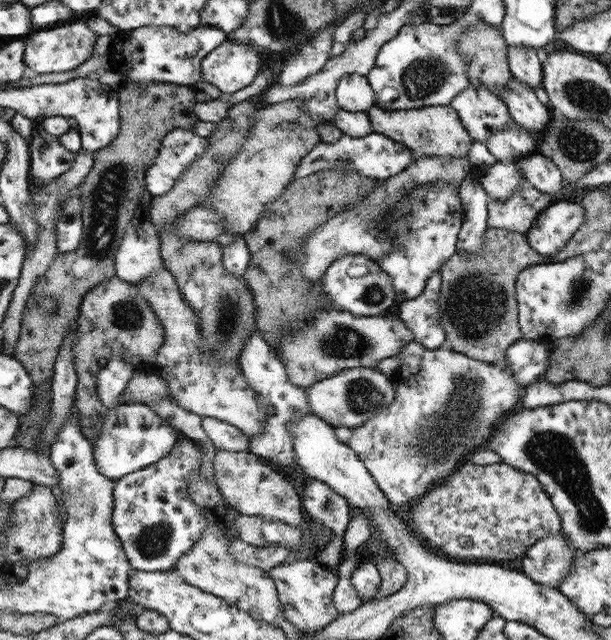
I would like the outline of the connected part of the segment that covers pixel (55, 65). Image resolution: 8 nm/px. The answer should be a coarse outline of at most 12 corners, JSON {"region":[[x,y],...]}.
{"region":[[83,22],[31,34],[32,74],[67,72],[91,58],[97,36]]}

